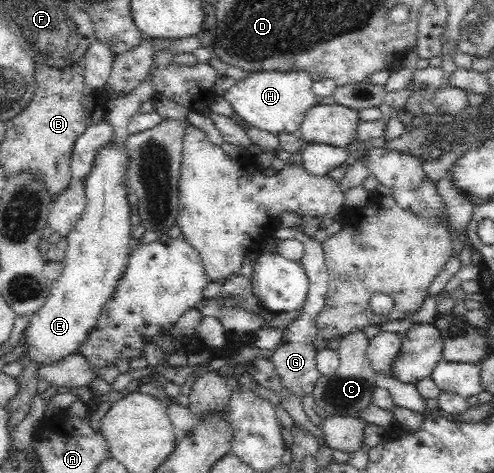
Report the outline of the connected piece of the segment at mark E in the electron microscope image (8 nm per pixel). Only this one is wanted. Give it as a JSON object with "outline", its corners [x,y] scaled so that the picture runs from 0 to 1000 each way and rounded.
{"outline":[[[221,313],[196,326],[192,334],[192,347],[168,389],[176,412],[176,444],[162,455],[144,490],[130,499],[136,520],[126,550],[128,575],[119,588],[101,596],[87,647],[63,666],[45,710],[51,757],[77,776],[113,774],[115,765],[128,765],[128,759],[158,746],[160,736],[168,734],[182,704],[194,693],[200,668],[209,662],[209,647],[217,645],[231,622],[229,611],[237,600],[237,588],[257,562],[259,543],[267,539],[263,524],[271,510],[261,501],[261,486],[265,486],[261,463],[271,442],[257,433],[253,423],[253,372],[249,372],[249,355],[255,370],[259,334],[253,334],[249,317],[237,317],[237,313]]]}

